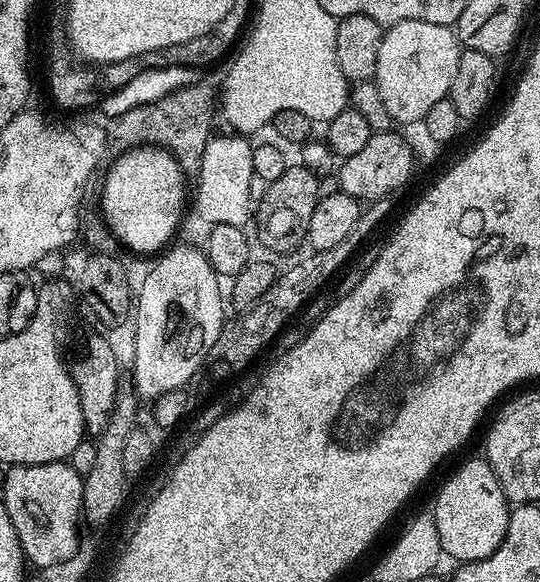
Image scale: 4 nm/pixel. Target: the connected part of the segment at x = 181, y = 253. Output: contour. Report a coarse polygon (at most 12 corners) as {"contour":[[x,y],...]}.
{"contour":[[205,250],[157,256],[136,291],[132,386],[185,388],[224,326]]}

